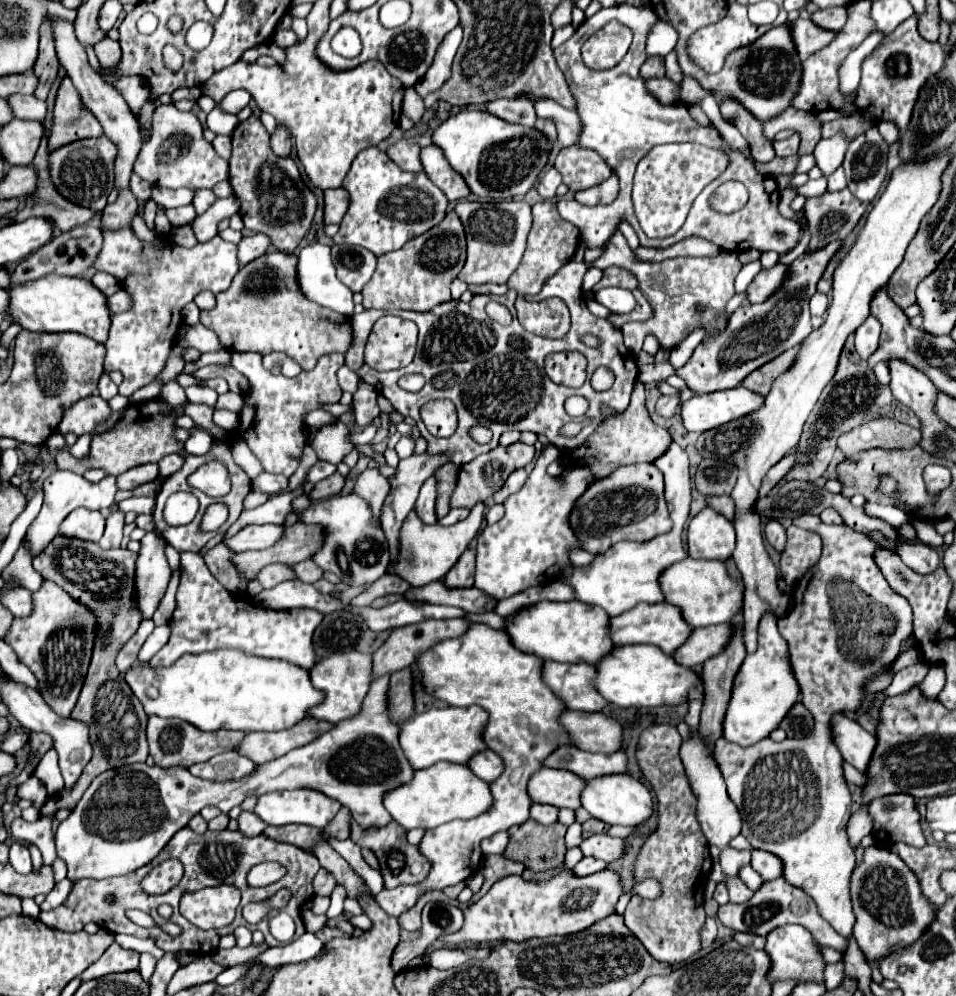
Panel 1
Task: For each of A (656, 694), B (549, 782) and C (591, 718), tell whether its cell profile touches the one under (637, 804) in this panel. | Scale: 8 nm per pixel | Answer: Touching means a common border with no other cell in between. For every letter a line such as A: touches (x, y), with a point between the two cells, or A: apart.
A: apart
B: touches (581, 794)
C: apart

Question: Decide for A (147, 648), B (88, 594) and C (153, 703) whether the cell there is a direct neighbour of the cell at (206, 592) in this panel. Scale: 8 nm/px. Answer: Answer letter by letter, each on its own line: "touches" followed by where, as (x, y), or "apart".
A: touches (165, 643)
B: apart
C: touches (235, 649)

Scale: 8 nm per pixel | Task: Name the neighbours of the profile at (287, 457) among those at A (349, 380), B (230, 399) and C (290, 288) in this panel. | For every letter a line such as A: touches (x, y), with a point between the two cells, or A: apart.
A: touches (337, 378)
B: touches (242, 405)
C: touches (320, 357)

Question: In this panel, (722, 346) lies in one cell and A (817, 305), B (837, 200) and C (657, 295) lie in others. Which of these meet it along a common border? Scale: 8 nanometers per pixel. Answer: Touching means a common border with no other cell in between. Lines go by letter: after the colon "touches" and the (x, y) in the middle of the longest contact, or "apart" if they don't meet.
A: touches (808, 304)
B: touches (824, 246)
C: touches (722, 330)

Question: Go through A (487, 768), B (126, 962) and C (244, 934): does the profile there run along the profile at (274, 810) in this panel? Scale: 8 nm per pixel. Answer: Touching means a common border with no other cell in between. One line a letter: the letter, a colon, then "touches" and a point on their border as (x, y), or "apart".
A: apart
B: apart
C: apart

